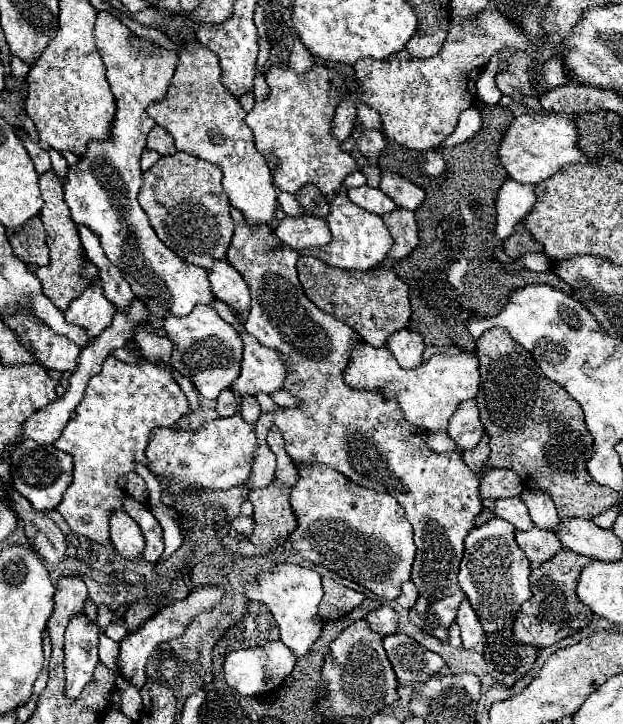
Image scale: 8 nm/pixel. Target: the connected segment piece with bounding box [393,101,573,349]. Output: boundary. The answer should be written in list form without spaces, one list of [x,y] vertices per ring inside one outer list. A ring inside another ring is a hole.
[[[477,101],[475,107],[481,109],[483,127],[465,143],[437,149],[445,159],[445,171],[433,179],[427,179],[419,169],[409,175],[409,181],[425,191],[425,201],[415,211],[419,245],[395,263],[393,271],[409,287],[413,311],[409,329],[423,335],[425,345],[475,349],[475,339],[465,329],[467,319],[475,312],[485,317],[497,315],[513,291],[531,283],[545,283],[573,295],[573,289],[553,271],[535,273],[517,269],[509,273],[507,265],[497,259],[495,249],[503,247],[503,241],[495,235],[495,195],[509,179],[497,159],[497,149],[513,121],[513,113],[503,105],[485,105],[481,101]],[[429,313],[447,317],[433,317]]]

